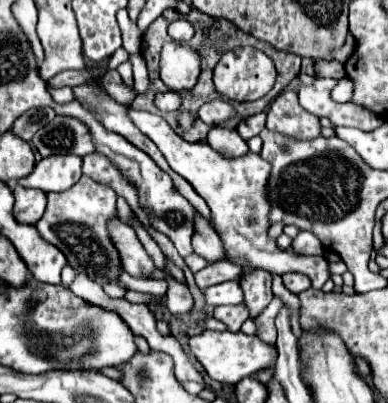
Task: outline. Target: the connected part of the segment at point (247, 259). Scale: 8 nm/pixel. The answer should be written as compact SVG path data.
M126 107L130 121L146 135L150 137L156 147L166 157L168 165L184 177L194 191L208 203L210 217L216 233L222 239L224 245L224 257L238 263L240 267L250 269L266 269L276 275L284 275L288 271L298 271L310 277L312 287L322 289L322 285L330 279L328 263L324 257L310 257L310 255L298 255L292 249L280 249L276 245L276 239L268 237L270 227L270 201L268 201L268 179L270 179L270 163L264 161L256 153L248 153L242 157L224 157L218 151L214 151L206 141L188 143L184 141L174 129L160 117L152 115L148 111Z

